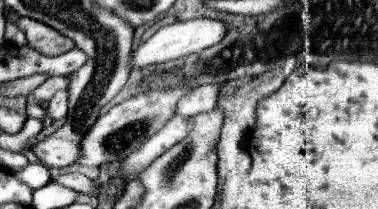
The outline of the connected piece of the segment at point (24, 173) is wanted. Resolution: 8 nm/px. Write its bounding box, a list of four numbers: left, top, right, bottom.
[16,162,52,190]

